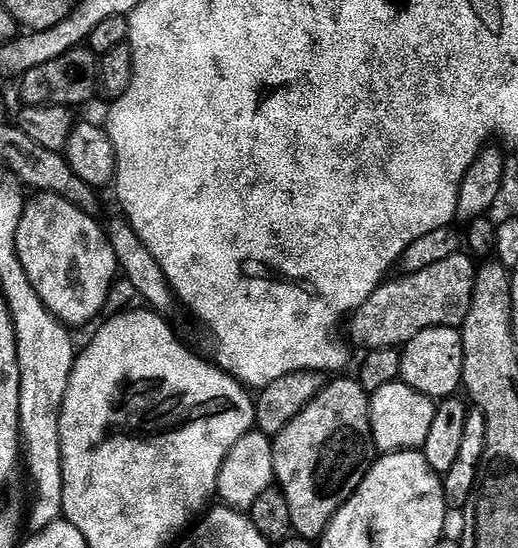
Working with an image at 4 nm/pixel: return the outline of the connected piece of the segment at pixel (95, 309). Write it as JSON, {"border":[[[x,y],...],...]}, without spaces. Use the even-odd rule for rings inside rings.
{"border":[[[45,192],[33,198],[26,202],[16,230],[20,264],[53,318],[66,326],[83,325],[100,313],[107,301],[111,281],[119,271],[109,236],[94,216],[79,210],[65,198]]]}

